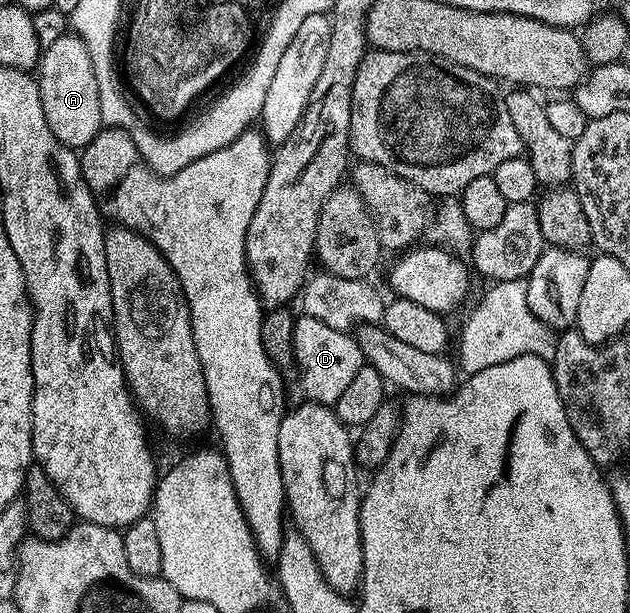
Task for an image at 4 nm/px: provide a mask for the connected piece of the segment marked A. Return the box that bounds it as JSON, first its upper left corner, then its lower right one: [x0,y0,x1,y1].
[39,32,102,150]

